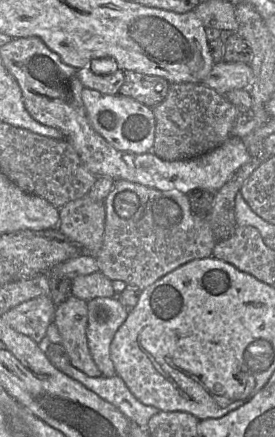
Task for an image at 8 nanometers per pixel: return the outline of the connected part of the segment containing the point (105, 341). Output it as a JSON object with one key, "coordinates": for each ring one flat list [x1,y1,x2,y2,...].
{"coordinates":[[117,296,94,298,87,302,87,342,91,356,105,377,116,374,110,358,110,343,115,332,125,321,129,309]]}

